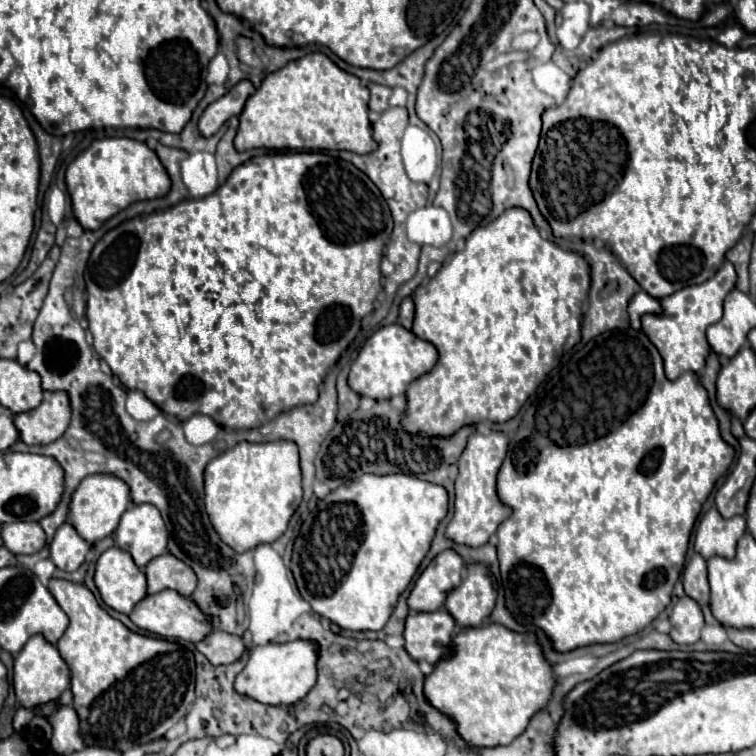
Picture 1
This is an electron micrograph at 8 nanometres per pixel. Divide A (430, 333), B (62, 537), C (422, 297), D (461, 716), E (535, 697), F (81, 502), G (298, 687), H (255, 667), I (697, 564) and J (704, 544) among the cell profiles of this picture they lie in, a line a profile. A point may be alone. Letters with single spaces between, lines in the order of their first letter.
A C
B
D E
F
G H
I
J

